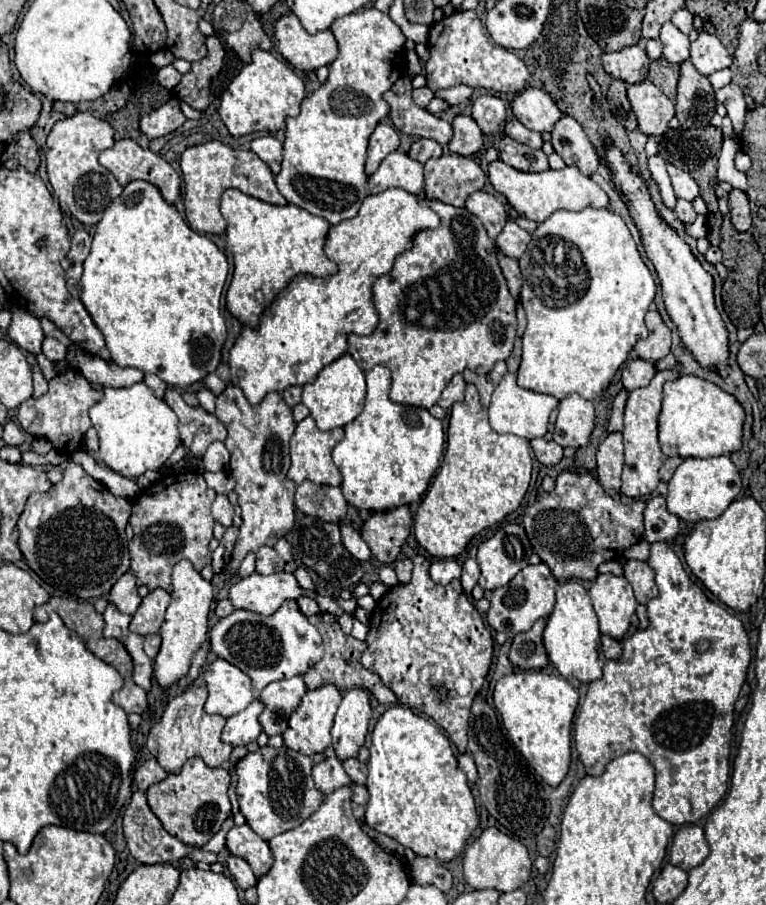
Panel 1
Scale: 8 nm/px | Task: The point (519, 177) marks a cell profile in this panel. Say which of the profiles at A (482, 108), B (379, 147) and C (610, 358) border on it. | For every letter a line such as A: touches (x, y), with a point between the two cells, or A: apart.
A: apart
B: apart
C: touches (572, 210)

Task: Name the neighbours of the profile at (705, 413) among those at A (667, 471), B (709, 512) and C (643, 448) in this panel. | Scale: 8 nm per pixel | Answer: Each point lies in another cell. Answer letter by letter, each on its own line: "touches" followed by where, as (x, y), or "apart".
A: touches (676, 456)
B: touches (705, 457)
C: touches (659, 415)

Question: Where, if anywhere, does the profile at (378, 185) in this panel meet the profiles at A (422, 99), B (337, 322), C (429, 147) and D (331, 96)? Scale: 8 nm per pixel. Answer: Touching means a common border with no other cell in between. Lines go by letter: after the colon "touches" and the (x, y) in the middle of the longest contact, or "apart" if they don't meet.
A: apart
B: touches (395, 187)
C: touches (414, 158)
D: touches (367, 185)

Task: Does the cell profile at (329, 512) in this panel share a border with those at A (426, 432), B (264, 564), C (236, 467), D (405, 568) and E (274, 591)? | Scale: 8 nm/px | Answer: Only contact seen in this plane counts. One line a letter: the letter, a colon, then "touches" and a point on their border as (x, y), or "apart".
A: touches (343, 495)
B: apart
C: touches (294, 498)
D: apart
E: apart

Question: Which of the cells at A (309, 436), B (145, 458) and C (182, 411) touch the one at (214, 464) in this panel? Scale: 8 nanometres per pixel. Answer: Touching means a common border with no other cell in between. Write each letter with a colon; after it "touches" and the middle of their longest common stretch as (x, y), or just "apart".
A: apart
B: apart
C: touches (209, 445)

